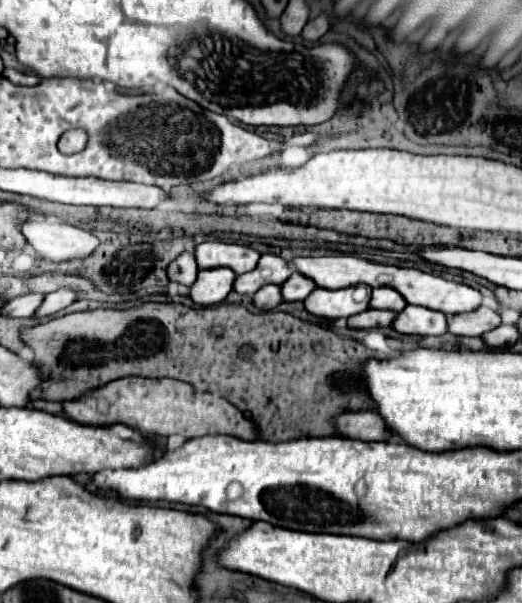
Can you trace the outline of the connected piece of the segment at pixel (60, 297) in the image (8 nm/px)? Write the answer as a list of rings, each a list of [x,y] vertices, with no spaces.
[[[70,288],[64,290],[56,290],[52,294],[46,294],[42,304],[38,306],[38,310],[34,312],[34,318],[42,318],[42,316],[50,316],[62,308],[66,308],[68,304],[72,304],[76,300],[76,294]]]

